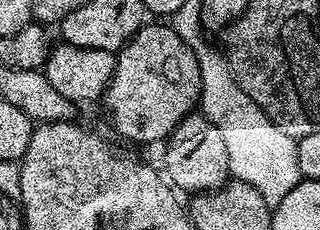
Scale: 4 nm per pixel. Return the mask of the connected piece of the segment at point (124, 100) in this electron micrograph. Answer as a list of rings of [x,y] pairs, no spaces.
[[[145,23],[116,54],[116,70],[102,98],[103,104],[108,104],[108,117],[117,135],[128,141],[163,142],[172,134],[174,127],[178,127],[178,123],[197,108],[200,100],[200,68],[194,51],[182,43],[171,24],[156,24],[160,25]]]

